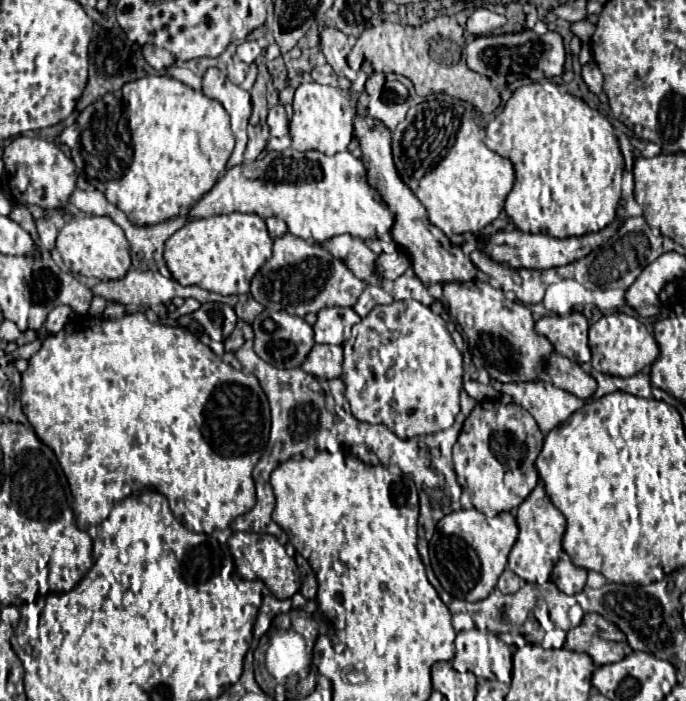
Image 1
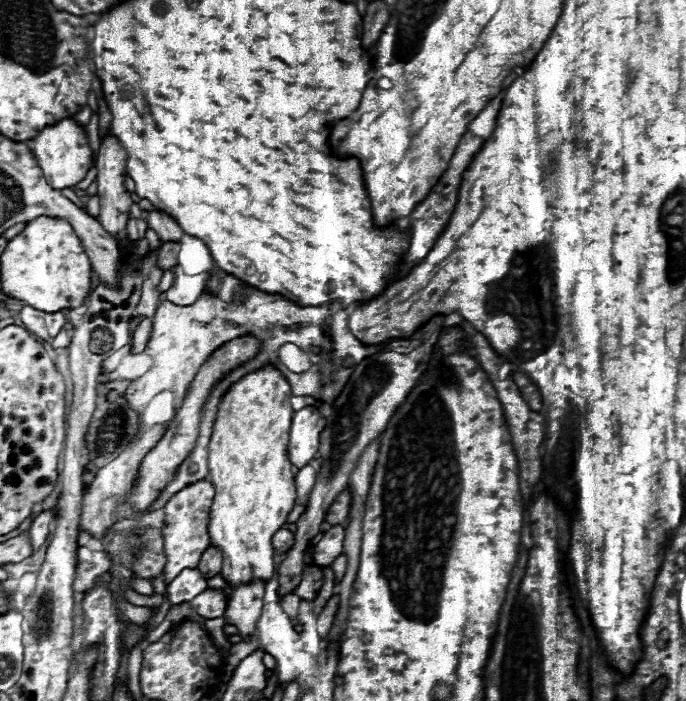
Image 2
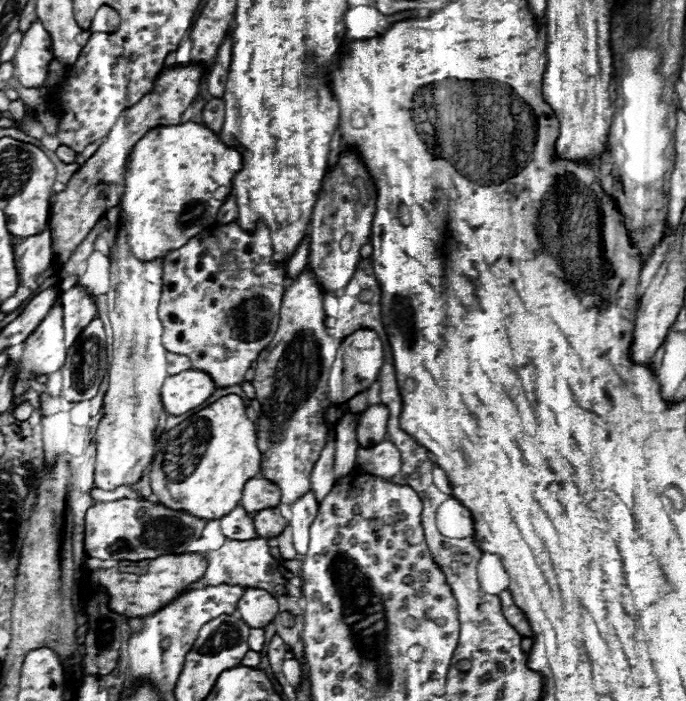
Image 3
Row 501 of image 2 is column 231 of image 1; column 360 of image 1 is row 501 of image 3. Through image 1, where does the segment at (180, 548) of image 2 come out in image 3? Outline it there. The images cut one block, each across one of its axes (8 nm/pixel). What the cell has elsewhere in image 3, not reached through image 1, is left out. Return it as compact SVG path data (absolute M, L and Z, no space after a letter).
M228 394L216 400L166 432L150 468L152 492L168 508L186 510L204 520L222 518L238 506L244 484L260 474L256 438L256 424L248 420L240 396Z

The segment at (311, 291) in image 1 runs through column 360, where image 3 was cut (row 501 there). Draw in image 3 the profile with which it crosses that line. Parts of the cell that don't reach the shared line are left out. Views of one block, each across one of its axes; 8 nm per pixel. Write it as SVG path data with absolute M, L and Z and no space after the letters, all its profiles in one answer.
M306 266L286 288L276 336L260 352L254 366L252 384L262 404L258 422L260 474L278 484L282 504L292 504L310 488L310 472L328 440L328 370L332 368L338 342L330 340L324 326L324 296L324 288Z

